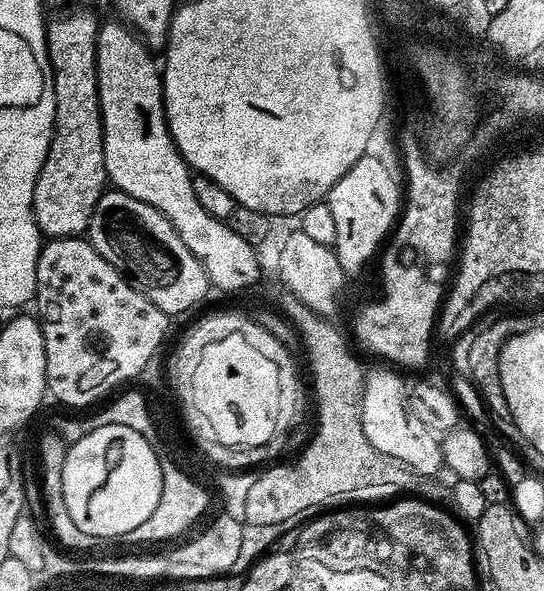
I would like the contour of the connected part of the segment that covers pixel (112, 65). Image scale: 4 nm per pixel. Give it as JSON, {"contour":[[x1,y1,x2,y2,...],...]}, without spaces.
{"contour":[[103,23,98,29,98,105,102,111,102,145,104,146,104,166,109,183,115,189,140,202,148,202,184,238,184,246,192,250,206,267,206,276,215,289,223,288,226,292,238,292,249,284,260,280,255,245,236,234,224,220,212,218,200,201,196,199,196,190,192,190,192,169,184,157,178,153,170,128,166,124,166,107,162,101,162,73,159,65,154,64,151,49,137,32,125,23]]}

